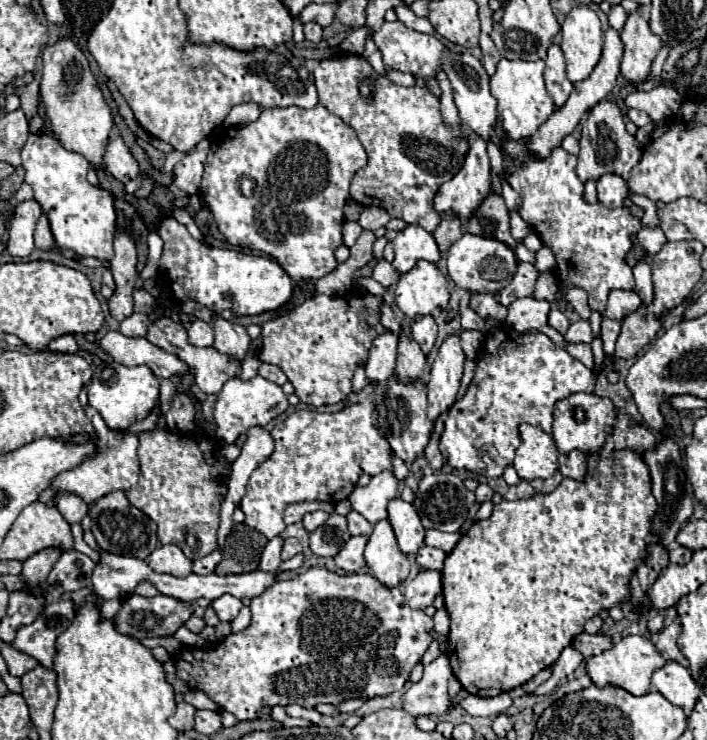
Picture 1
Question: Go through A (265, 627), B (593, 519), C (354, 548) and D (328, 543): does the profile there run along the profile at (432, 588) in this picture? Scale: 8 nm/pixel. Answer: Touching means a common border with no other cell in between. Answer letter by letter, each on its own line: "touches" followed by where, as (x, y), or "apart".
A: touches (407, 603)
B: touches (441, 582)
C: apart
D: apart

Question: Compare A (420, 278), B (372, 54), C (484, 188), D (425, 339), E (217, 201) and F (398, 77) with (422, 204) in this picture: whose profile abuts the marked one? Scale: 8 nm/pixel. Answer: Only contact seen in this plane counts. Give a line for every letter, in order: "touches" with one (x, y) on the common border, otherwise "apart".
A: apart
B: touches (372, 66)
C: touches (451, 177)
D: apart
E: touches (356, 137)
F: touches (397, 83)

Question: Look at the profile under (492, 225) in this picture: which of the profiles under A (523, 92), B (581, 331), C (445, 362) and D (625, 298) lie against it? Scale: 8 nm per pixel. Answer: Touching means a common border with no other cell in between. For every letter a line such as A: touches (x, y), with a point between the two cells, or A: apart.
A: apart
B: apart
C: apart
D: apart

